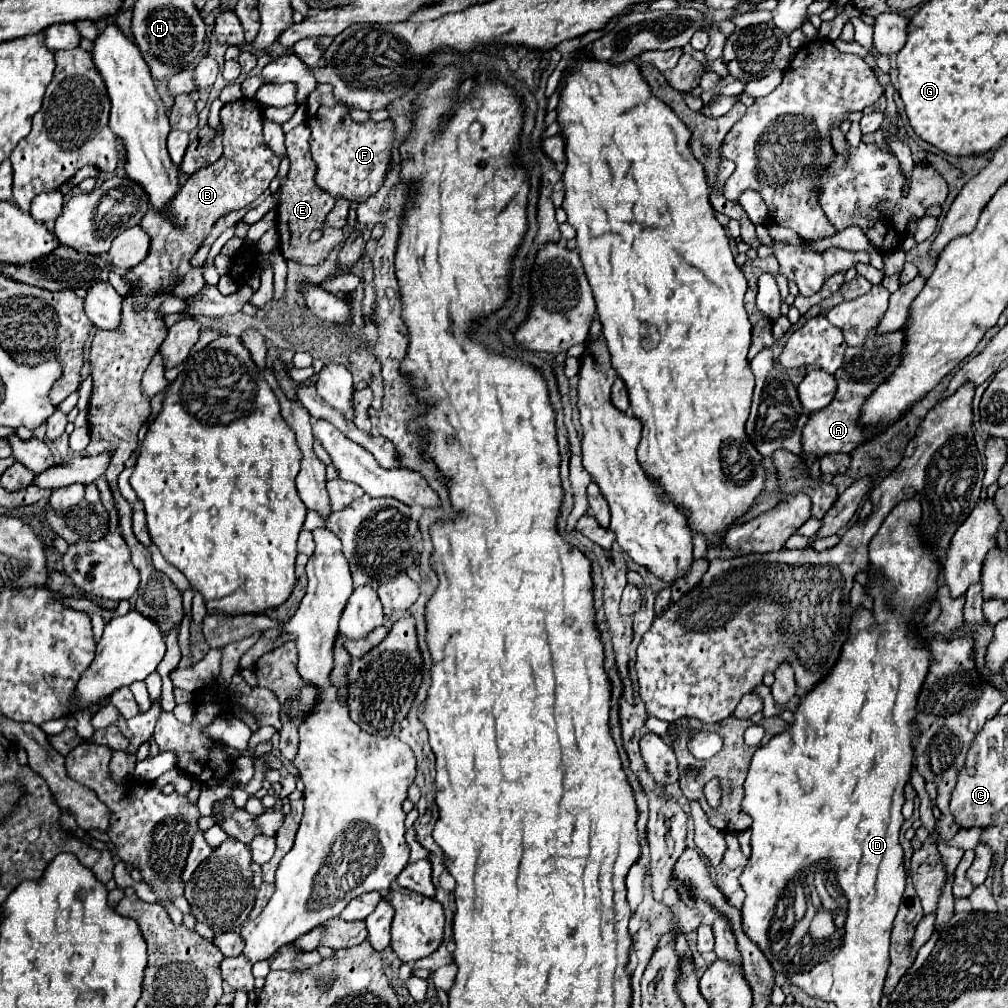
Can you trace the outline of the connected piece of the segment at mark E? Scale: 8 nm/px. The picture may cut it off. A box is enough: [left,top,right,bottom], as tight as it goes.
[276,123,344,265]

